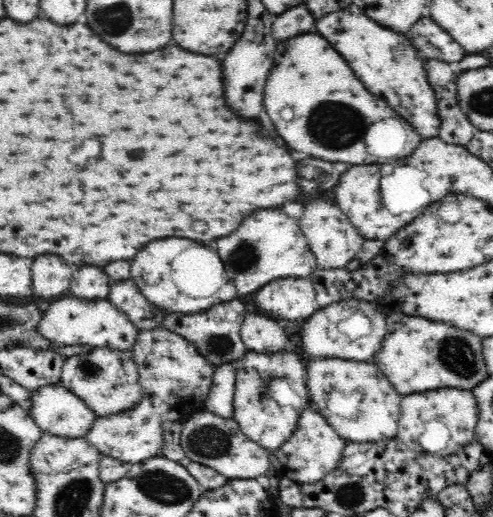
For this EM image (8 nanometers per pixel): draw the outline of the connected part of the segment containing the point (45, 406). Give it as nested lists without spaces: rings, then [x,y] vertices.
[[[61,384],[41,386],[32,395],[30,417],[42,432],[84,438],[98,417]]]

